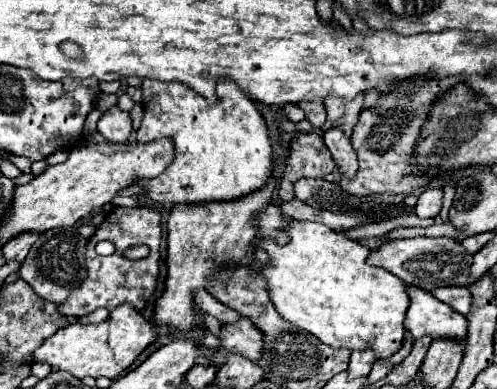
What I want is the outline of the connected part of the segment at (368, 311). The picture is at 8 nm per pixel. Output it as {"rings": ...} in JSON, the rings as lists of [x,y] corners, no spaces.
{"rings":[[[290,220],[284,228],[284,234],[290,238],[288,244],[280,246],[276,238],[264,238],[260,240],[260,250],[268,254],[268,262],[250,262],[252,274],[260,274],[268,280],[268,294],[276,310],[286,322],[292,322],[294,326],[308,330],[318,340],[332,348],[350,348],[350,350],[364,350],[372,348],[376,352],[376,358],[388,358],[392,352],[396,352],[404,340],[404,316],[410,306],[406,284],[400,282],[394,274],[390,274],[386,268],[370,266],[368,254],[370,250],[362,246],[358,240],[350,240],[334,230],[330,230],[326,224],[316,222],[298,222]]]}

